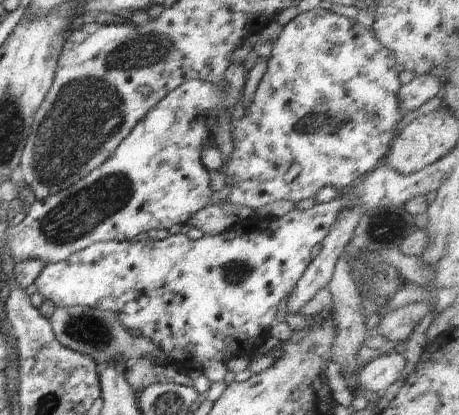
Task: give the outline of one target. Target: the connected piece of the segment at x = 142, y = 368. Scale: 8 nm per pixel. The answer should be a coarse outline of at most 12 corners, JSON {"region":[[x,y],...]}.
{"region":[[140,357],[125,368],[125,379],[136,393],[154,383],[192,387],[192,376],[174,365]]}

